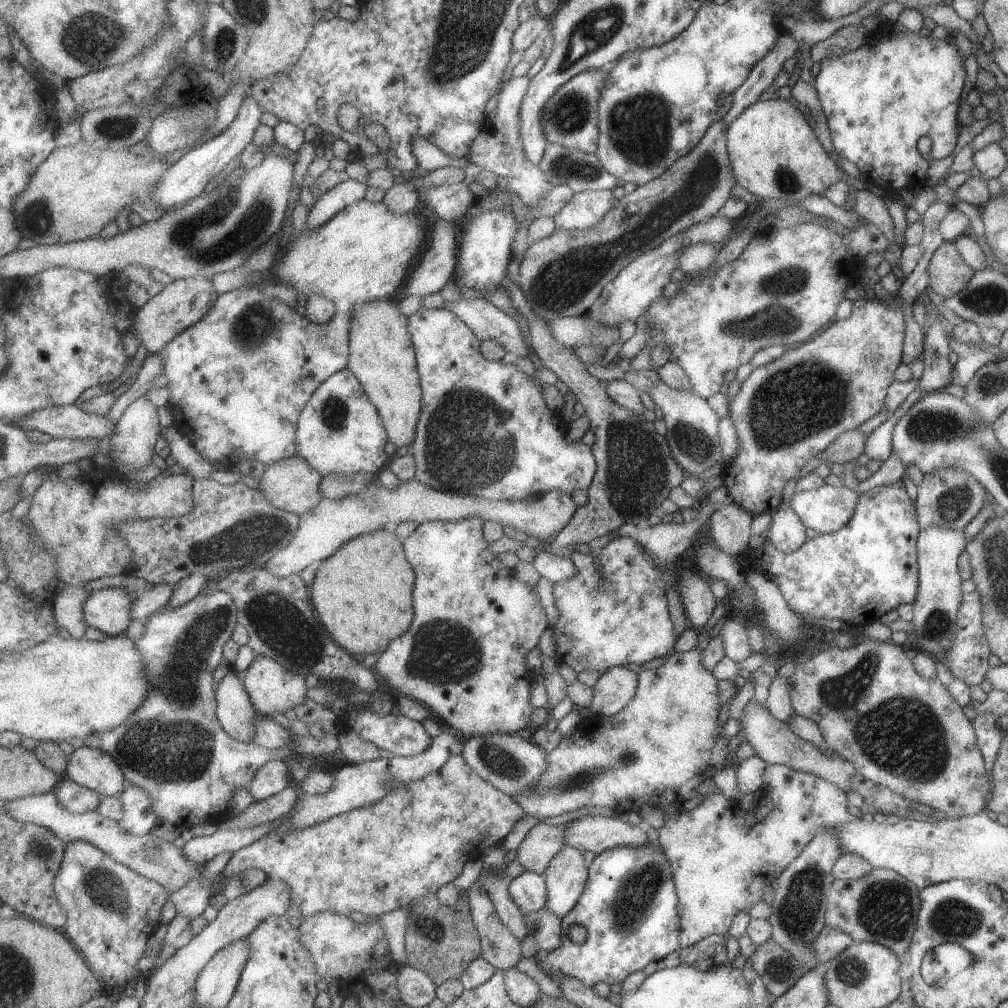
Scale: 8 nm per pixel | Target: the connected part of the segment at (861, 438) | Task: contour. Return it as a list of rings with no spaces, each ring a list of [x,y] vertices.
[[[859,429],[844,432],[818,458],[822,464],[828,464],[829,466],[834,463],[844,465],[851,461],[854,462],[865,452],[866,440],[867,436]]]

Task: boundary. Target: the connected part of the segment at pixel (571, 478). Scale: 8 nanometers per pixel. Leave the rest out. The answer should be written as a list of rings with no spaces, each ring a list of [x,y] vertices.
[[[422,307],[416,314],[409,317],[409,328],[415,343],[419,370],[423,379],[423,414],[419,423],[417,440],[415,446],[415,458],[418,464],[417,479],[422,483],[436,488],[438,491],[451,491],[466,495],[480,496],[484,499],[494,501],[527,501],[540,498],[553,491],[561,491],[570,495],[576,494],[578,490],[588,490],[592,486],[595,474],[598,470],[594,451],[591,447],[596,442],[596,435],[589,430],[585,433],[582,441],[568,442],[567,432],[563,429],[562,416],[557,410],[550,410],[546,396],[544,396],[545,385],[555,385],[561,380],[550,368],[543,367],[535,378],[528,376],[521,370],[518,364],[506,364],[502,361],[490,361],[483,354],[483,341],[478,334],[458,314],[449,309],[430,309]]]

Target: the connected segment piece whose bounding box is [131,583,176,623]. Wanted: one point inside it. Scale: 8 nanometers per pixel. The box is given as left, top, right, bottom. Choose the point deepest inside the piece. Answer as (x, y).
(147, 604)

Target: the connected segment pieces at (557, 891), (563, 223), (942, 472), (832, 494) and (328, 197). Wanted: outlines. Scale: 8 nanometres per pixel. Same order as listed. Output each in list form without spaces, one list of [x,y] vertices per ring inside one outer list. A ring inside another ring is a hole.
[[[567,845],[554,860],[546,875],[549,886],[549,908],[560,918],[568,916],[582,898],[588,878],[588,865],[579,848]]]
[[[613,190],[577,193],[573,202],[558,216],[559,229],[572,233],[592,229],[614,205]]]
[[[941,468],[928,472],[918,486],[918,498],[915,500],[920,529],[935,525],[964,530],[986,504],[986,494],[984,486],[962,468]]]
[[[825,485],[814,491],[798,491],[790,505],[802,523],[818,533],[836,533],[853,516],[859,495],[846,486]]]
[[[348,180],[328,192],[311,210],[308,229],[316,229],[331,222],[340,212],[367,198],[368,184],[360,180]]]

